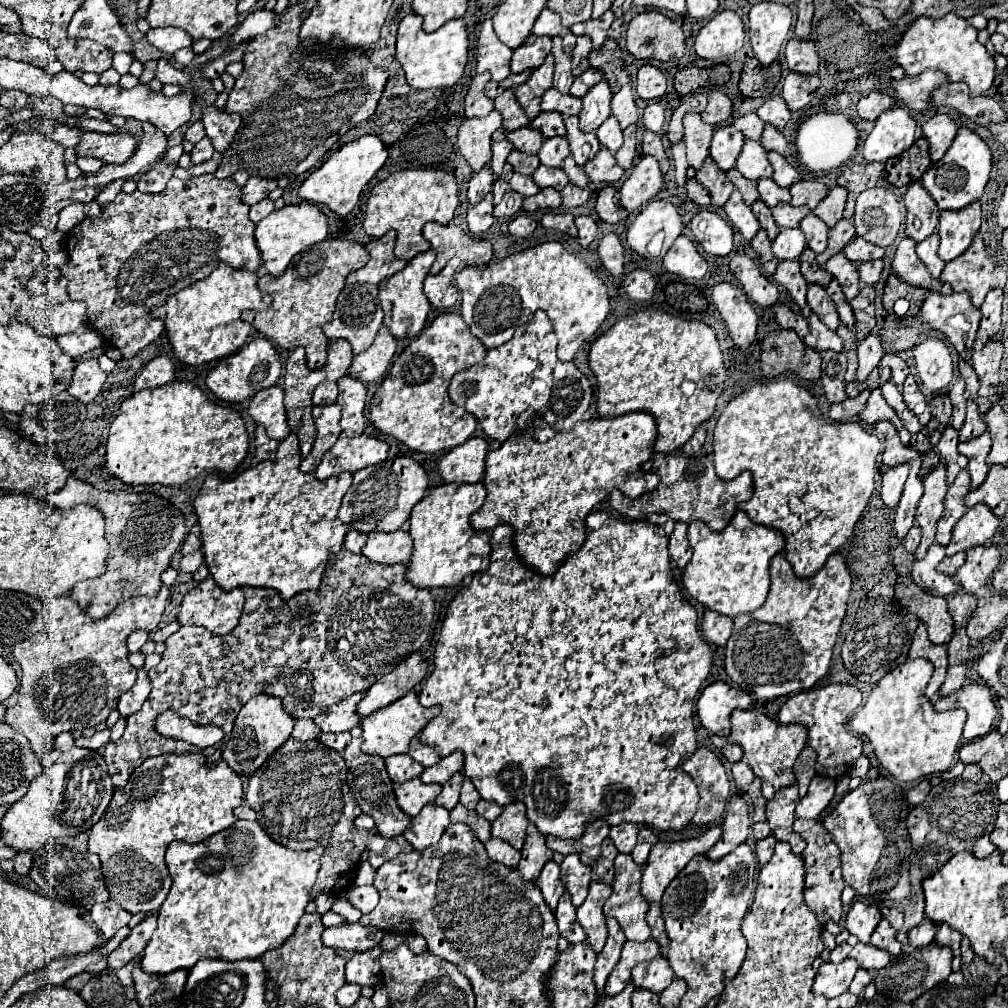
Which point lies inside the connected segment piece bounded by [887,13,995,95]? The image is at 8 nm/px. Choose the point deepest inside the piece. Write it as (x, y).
(949, 44)

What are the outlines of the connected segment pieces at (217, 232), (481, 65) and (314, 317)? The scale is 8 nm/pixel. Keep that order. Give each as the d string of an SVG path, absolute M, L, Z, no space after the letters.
M199 175L187 181L171 177L161 193L121 191L115 201L101 207L99 217L85 217L65 237L69 263L61 267L61 273L69 281L69 297L83 301L87 305L89 325L101 333L107 345L119 349L123 359L131 359L164 330L163 321L151 316L151 307L163 305L169 295L205 279L221 261L255 273L263 269L263 257L253 235L255 223L247 213L249 205L239 201L239 187L231 179L217 179L213 175Z
M485 19L481 23L481 33L477 39L477 73L489 71L493 81L505 79L511 73L509 71L511 53L513 49L509 49L497 39L491 19Z
M325 239L293 257L283 275L273 277L267 273L259 277L257 287L269 293L273 301L265 311L243 311L243 321L251 323L281 349L291 351L295 347L305 347L309 367L321 369L327 357L327 337L323 333L323 325L333 317L337 293L343 289L347 273L361 269L367 261L369 253L363 245L345 239Z

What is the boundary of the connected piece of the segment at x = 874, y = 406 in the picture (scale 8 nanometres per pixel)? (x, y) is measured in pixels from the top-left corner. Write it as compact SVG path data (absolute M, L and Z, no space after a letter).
M879 387L871 391L871 395L869 395L869 399L867 399L865 409L859 413L859 419L861 419L861 421L865 421L865 423L869 423L869 425L873 425L877 419L887 419L887 421L891 421L895 427L899 427L901 441L903 441L903 443L909 443L911 433L907 433L907 431L903 429L903 425L901 425L901 421L899 421L897 413L895 413L895 409L891 409L891 407L887 405L887 401L883 399L883 395L881 395L881 389L879 389Z

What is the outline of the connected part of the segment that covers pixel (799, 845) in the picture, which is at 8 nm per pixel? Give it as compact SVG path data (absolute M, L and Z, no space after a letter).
M795 783L779 789L773 795L773 799L767 801L767 819L773 835L777 841L787 841L793 853L803 851L803 839L793 831L797 801L799 801L799 791L795 789Z

